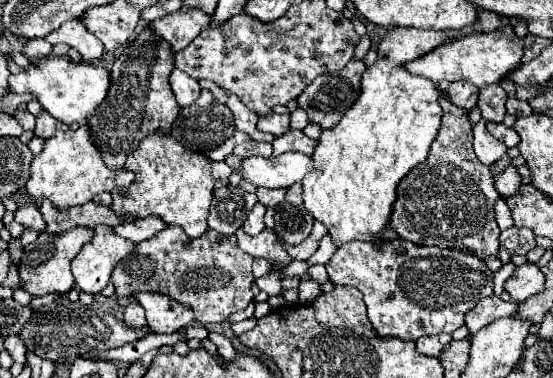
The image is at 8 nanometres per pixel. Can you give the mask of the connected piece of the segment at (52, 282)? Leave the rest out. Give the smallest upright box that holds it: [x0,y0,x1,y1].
[18,226,94,296]

